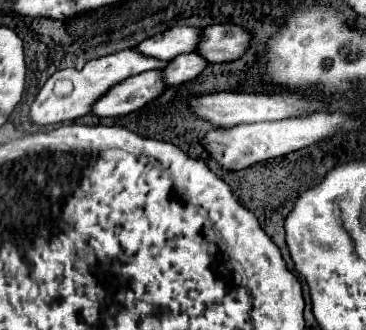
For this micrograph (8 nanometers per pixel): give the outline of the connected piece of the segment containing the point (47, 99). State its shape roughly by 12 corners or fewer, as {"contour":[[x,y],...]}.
{"contour":[[136,49],[56,71],[36,97],[38,125],[78,119],[112,85],[168,61]]}

